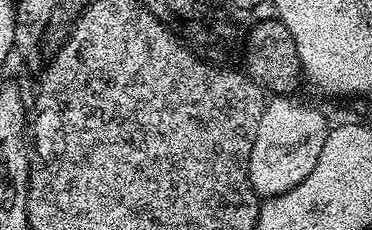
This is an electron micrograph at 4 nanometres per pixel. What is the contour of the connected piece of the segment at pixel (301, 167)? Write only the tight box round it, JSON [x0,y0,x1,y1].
[248,94,330,198]

